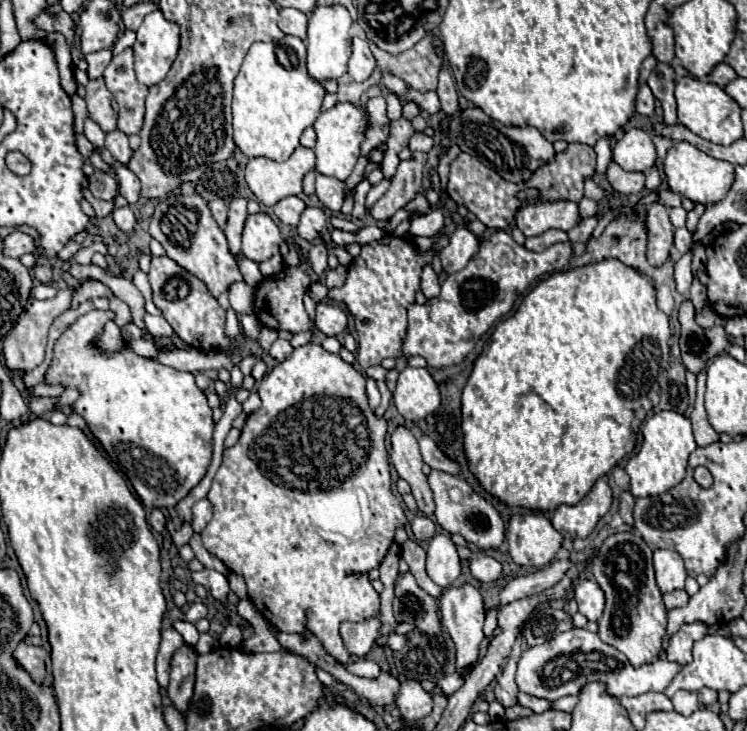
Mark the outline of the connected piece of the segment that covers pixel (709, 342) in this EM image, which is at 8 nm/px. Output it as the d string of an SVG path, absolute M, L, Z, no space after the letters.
M684 301L678 309L680 321L680 359L686 371L698 375L704 371L706 363L716 359L730 345L728 333L722 325L714 325L712 329L702 329L696 319L696 309L692 301Z

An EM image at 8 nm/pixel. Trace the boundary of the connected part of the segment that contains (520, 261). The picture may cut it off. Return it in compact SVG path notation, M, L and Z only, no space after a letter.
M504 231L492 233L490 239L480 243L480 251L462 271L452 273L442 281L438 297L428 299L424 305L412 303L408 307L408 329L402 339L402 355L420 355L432 369L460 365L474 349L476 341L512 309L514 301L532 283L546 273L564 271L572 257L570 241L554 243L542 253L534 253L526 251L526 247L518 245L512 235Z

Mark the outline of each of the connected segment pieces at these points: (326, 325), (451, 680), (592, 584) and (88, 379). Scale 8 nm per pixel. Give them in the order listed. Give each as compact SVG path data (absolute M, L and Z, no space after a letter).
M318 303L318 307L316 307L316 327L328 337L336 337L338 333L346 331L346 313L336 305Z
M456 671L456 673L452 673L450 677L442 677L436 685L438 685L438 689L440 689L446 697L450 697L450 695L454 695L454 693L462 687L462 683L464 683L464 677L460 677L458 671Z
M578 579L574 585L574 599L578 601L578 611L588 617L588 621L598 621L604 611L604 591L596 581L590 579Z
M92 309L70 325L54 343L54 359L44 375L44 383L62 385L64 389L76 387L80 397L72 403L72 411L84 417L90 433L100 441L114 467L126 475L142 505L148 509L172 509L206 475L212 459L212 409L208 407L206 395L196 387L192 373L140 357L130 345L122 345L118 351L104 351L96 345L108 321L114 321L114 311Z

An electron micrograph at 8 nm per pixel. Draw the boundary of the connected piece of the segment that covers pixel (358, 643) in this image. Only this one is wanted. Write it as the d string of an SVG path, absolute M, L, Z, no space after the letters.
M374 617L370 621L364 621L364 623L344 621L340 625L340 637L344 641L344 647L346 647L348 655L364 657L370 651L372 643L378 635L378 627L380 627L378 617Z

